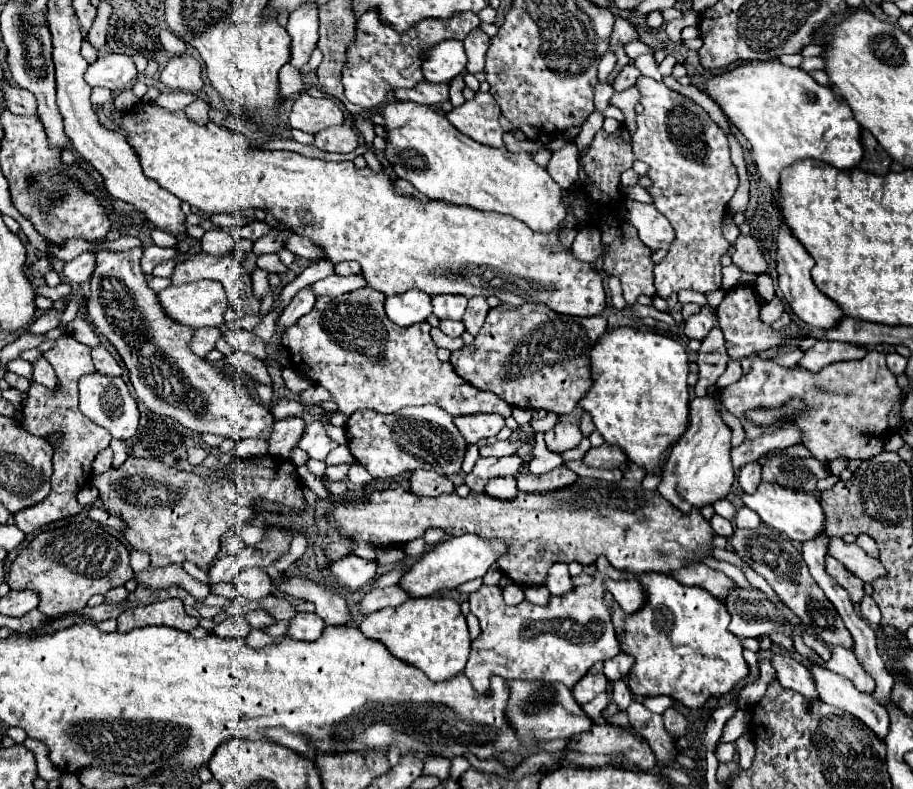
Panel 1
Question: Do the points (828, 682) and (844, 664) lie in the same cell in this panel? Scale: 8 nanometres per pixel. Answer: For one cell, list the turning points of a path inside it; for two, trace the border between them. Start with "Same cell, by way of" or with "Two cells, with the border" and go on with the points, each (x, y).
Two cells, with the border (823, 663), (831, 672), (847, 677), (847, 680), (850, 680), (851, 684), (854, 684), (858, 691), (872, 694)

